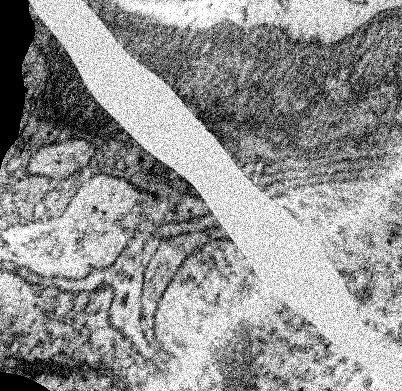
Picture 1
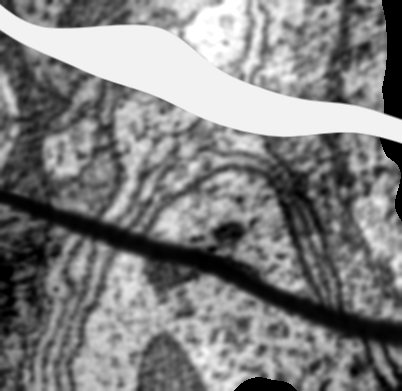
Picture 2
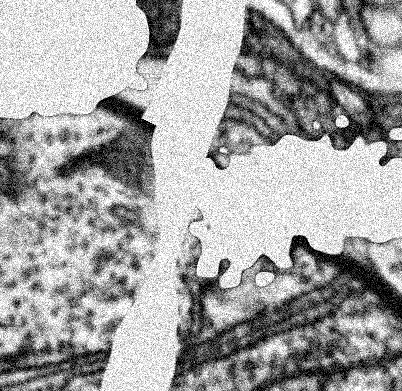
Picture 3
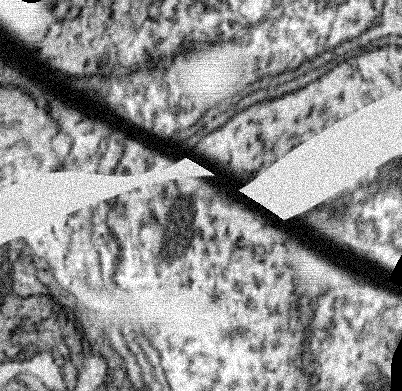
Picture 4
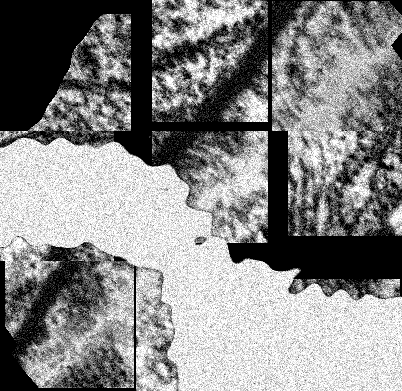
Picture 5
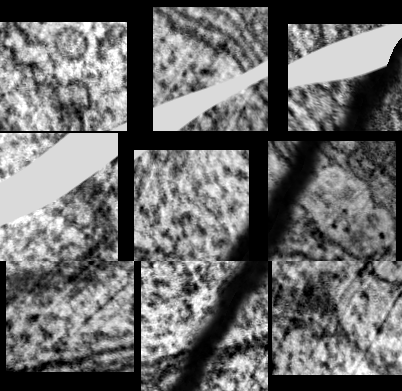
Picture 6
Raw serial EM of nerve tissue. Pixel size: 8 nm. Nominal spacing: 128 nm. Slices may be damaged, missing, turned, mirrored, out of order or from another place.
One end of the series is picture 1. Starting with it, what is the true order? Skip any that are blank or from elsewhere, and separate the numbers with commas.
1, 2, 3, 5, 6, 4

